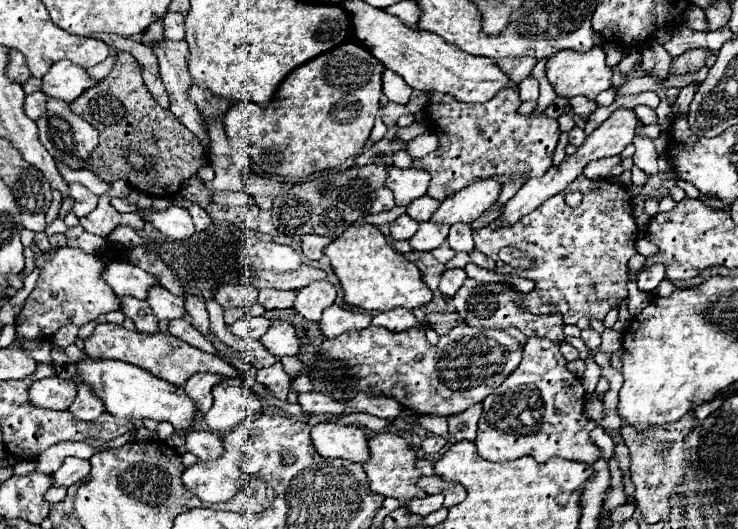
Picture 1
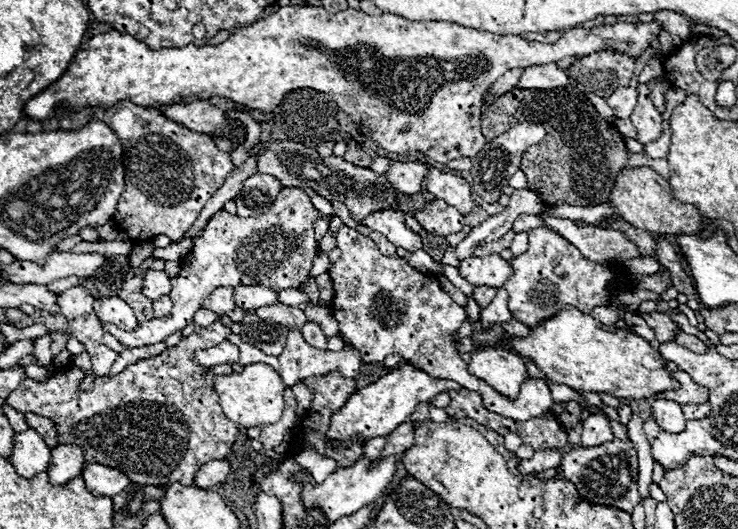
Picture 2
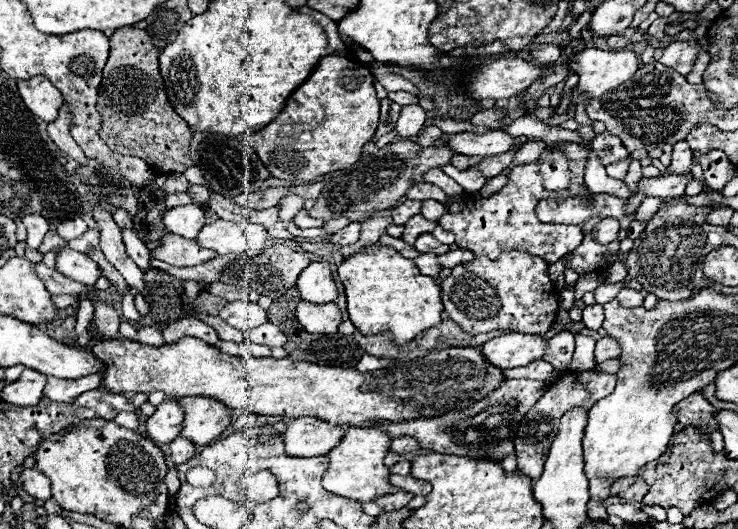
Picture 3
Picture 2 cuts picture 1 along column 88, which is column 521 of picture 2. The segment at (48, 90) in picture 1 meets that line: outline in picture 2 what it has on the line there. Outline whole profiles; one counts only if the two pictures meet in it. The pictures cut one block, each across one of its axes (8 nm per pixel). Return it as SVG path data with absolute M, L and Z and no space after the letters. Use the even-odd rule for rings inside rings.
M556 62L528 66L518 80L518 88L536 88L536 90L562 88L562 86L568 86L568 84L570 84L568 72L560 70L556 66Z

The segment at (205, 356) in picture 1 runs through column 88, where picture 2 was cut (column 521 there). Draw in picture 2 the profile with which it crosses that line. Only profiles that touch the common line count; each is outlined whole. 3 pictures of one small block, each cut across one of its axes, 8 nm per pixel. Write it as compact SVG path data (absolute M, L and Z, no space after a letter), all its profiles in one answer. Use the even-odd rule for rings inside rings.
M566 306L556 316L542 320L530 330L528 336L506 336L510 340L510 350L522 358L530 358L546 378L556 384L566 384L572 390L636 400L650 398L656 392L678 386L678 382L672 380L670 372L664 368L664 358L660 358L660 352L644 338L616 326L604 326L574 306Z

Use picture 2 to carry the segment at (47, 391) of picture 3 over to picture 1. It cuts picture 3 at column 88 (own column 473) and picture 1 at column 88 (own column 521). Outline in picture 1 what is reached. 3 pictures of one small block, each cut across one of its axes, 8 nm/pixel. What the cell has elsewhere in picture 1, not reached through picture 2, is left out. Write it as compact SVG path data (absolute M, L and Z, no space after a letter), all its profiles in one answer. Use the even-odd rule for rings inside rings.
M78 386L78 394L76 394L72 406L68 406L68 412L74 418L90 422L90 420L98 418L100 414L104 414L104 404L92 396L88 386Z

